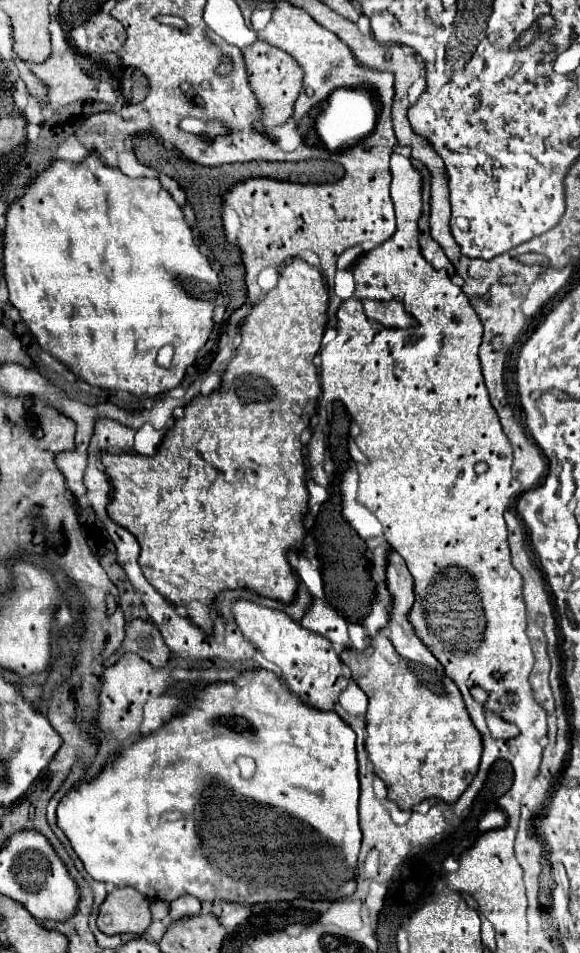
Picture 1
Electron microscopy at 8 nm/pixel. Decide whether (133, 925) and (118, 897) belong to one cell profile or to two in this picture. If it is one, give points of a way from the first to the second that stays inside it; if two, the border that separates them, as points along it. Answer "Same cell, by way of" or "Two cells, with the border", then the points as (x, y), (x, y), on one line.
Same cell, by way of (133, 911)

